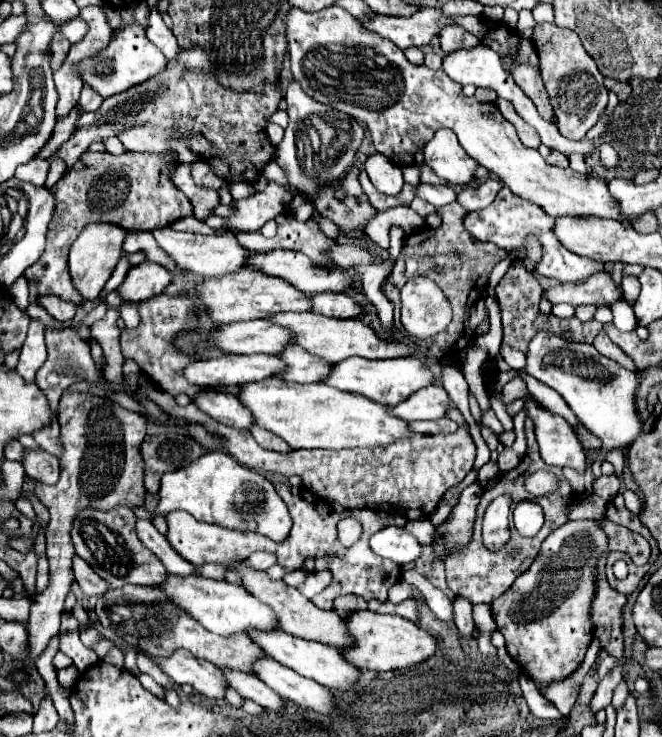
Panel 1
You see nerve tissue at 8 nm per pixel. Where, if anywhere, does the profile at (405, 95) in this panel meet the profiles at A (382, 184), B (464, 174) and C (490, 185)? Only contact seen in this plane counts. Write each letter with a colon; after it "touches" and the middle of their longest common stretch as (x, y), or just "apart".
A: touches (388, 158)
B: touches (457, 140)
C: touches (501, 180)

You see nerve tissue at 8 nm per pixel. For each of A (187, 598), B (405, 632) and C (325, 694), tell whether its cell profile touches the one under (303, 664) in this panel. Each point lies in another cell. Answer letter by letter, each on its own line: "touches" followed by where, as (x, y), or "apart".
A: touches (264, 630)
B: touches (349, 661)
C: touches (300, 674)

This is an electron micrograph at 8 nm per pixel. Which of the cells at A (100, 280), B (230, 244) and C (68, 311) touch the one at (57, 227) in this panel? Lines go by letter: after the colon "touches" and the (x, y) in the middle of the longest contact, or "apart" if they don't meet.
A: touches (73, 242)
B: touches (160, 227)
C: touches (60, 298)

